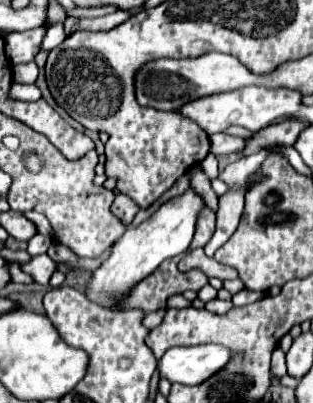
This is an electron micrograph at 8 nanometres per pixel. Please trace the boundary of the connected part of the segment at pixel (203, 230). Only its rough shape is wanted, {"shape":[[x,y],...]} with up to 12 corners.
{"shape":[[203,209],[191,249],[205,247],[215,233],[215,213]]}

